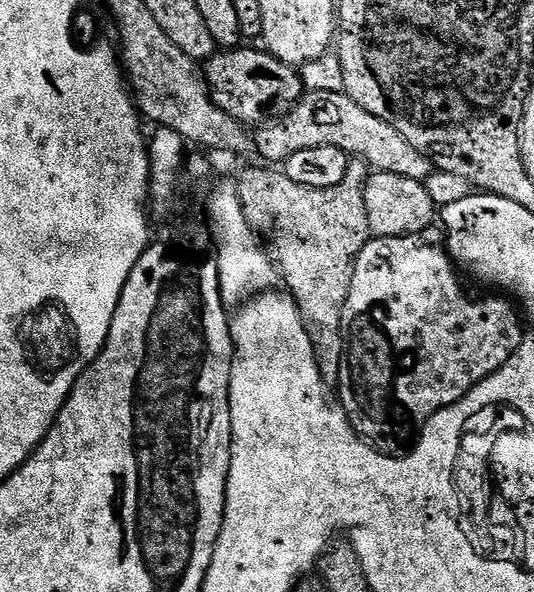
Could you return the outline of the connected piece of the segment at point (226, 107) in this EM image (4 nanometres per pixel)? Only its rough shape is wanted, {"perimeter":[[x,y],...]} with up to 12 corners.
{"perimeter":[[267,50],[216,53],[203,73],[218,110],[243,124],[303,97],[298,67]]}

